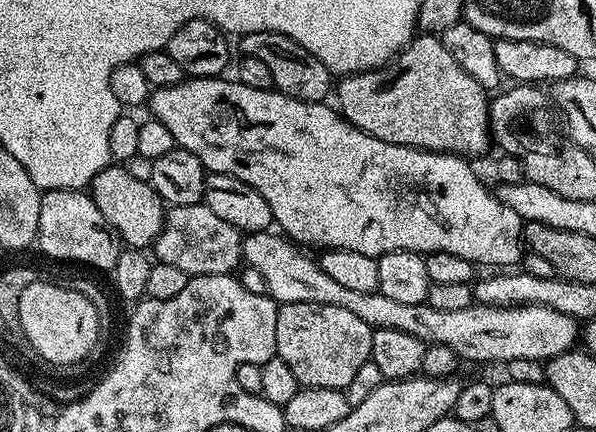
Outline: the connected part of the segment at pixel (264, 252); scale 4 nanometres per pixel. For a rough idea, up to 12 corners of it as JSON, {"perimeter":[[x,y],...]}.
{"perimeter":[[274,230],[242,258],[279,305],[344,306],[466,360],[539,360],[580,340],[539,304],[436,310],[347,290]]}

